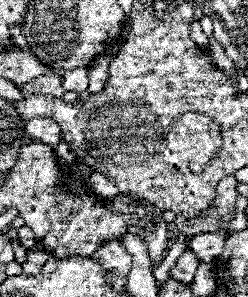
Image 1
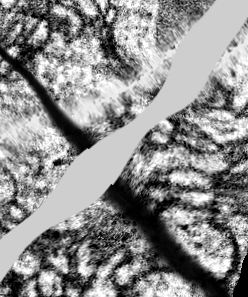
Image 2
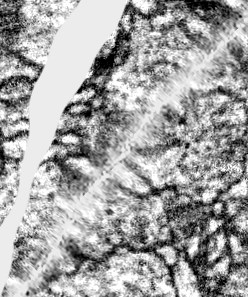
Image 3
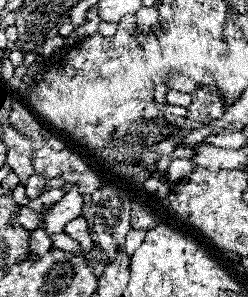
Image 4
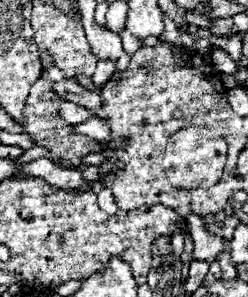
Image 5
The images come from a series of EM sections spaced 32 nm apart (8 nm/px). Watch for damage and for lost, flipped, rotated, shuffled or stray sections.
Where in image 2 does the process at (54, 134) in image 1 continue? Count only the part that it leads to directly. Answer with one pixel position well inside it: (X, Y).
(195, 180)

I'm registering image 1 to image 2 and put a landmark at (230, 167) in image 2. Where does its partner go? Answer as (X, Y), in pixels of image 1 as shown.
(10, 105)

